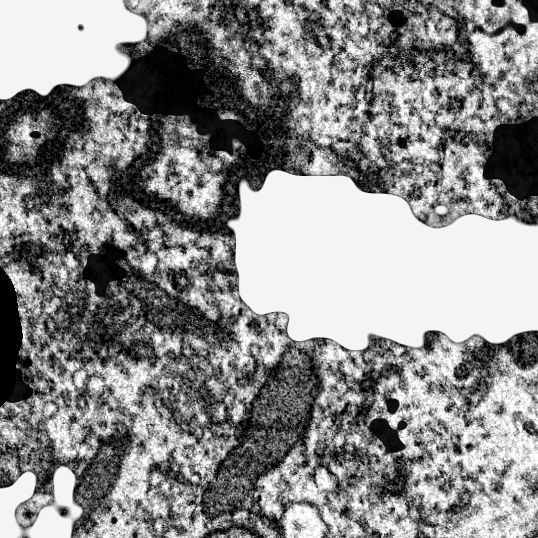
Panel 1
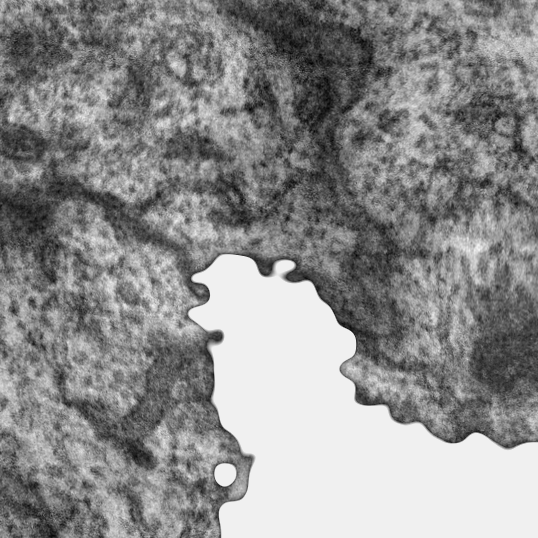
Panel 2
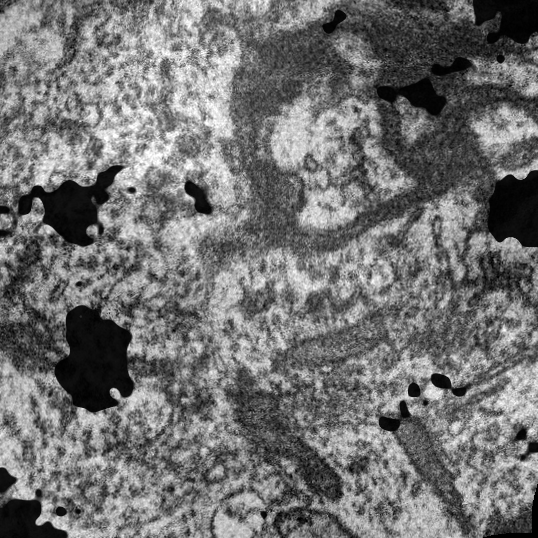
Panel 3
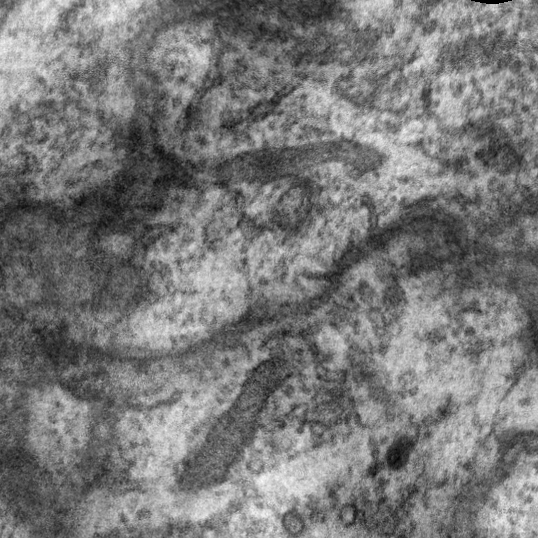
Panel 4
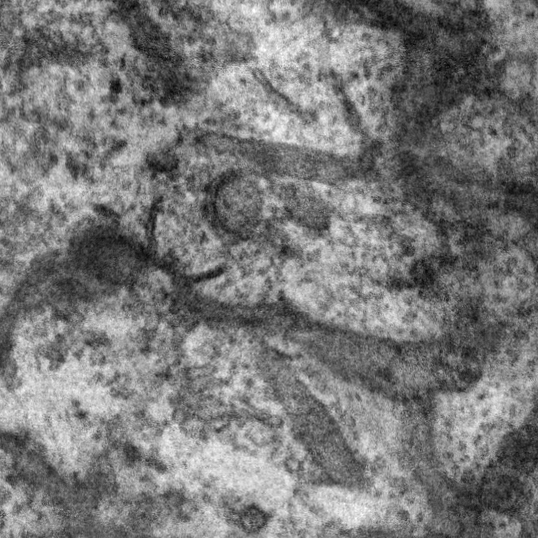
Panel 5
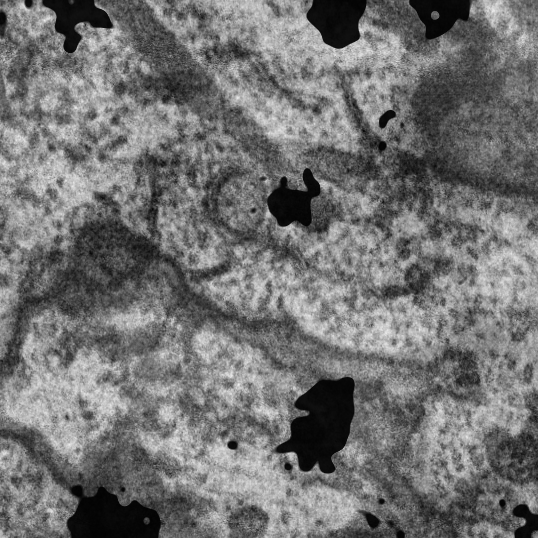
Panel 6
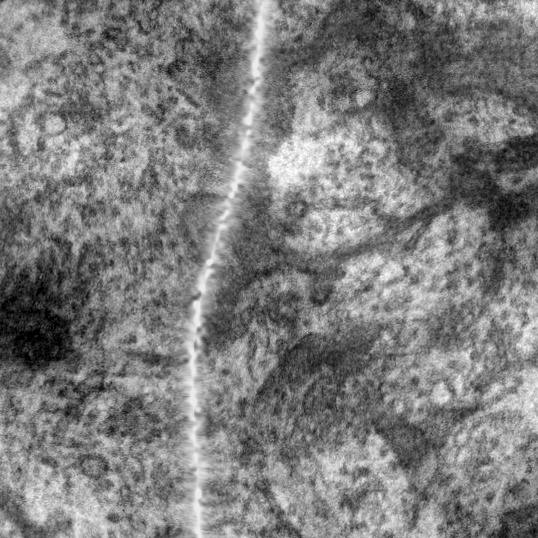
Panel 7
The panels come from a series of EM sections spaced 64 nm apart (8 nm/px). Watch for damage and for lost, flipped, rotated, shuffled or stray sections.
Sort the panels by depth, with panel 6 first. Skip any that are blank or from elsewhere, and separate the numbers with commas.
6, 5, 4, 2, 7, 3, 1

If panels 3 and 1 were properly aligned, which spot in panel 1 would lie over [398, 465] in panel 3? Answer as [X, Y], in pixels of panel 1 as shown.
[136, 479]

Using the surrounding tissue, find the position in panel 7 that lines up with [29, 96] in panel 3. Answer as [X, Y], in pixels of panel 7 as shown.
[39, 85]

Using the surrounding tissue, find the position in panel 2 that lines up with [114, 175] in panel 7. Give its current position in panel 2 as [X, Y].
[434, 180]

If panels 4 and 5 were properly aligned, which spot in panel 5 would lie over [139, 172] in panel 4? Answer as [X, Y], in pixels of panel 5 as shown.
[396, 166]

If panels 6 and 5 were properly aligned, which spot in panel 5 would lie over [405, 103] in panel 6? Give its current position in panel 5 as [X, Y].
[405, 102]

